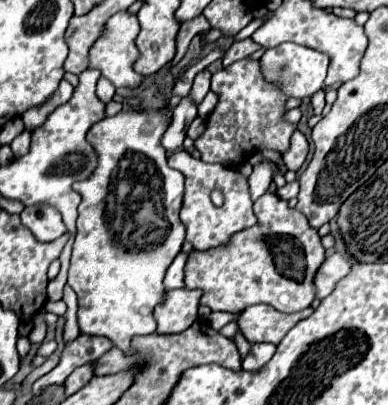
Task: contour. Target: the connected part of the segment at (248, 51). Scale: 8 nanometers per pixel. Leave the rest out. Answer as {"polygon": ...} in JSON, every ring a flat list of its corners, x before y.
{"polygon":[[248,37,248,39,244,39,244,41,232,43,232,47,224,53,222,63,224,63,224,67,228,67,228,65,232,65,232,63,236,63,236,61,240,61,240,59,250,57,250,55,252,55,254,51,258,51,258,49,262,49,262,47,260,47,260,45,256,45,250,37]]}

